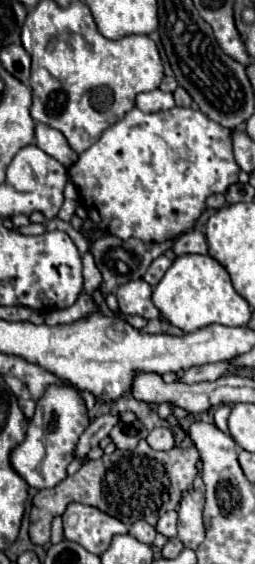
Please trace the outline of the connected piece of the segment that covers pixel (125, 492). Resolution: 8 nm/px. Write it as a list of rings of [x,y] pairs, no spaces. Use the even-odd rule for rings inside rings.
[[[142,440],[132,452],[116,450],[110,456],[104,454],[100,460],[86,460],[74,476],[68,476],[54,488],[44,488],[34,496],[30,512],[30,540],[36,546],[48,544],[52,518],[62,514],[70,502],[96,506],[102,512],[118,518],[126,526],[134,524],[136,520],[146,520],[148,524],[156,526],[162,512],[178,508],[182,492],[192,484],[194,476],[198,474],[196,464],[198,452],[194,446],[174,446],[168,452],[156,452],[146,444],[146,440]]]

